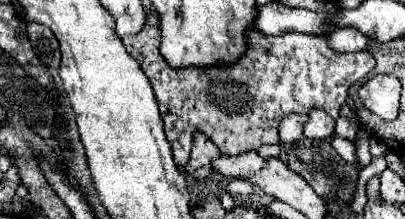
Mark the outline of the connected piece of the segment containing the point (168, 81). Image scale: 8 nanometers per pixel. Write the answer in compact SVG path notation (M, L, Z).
M149 26L139 36L125 36L123 44L127 52L139 62L143 72L153 84L159 110L165 122L165 134L173 148L173 158L177 166L185 166L189 162L191 144L195 132L207 134L221 150L221 154L241 154L247 150L257 150L263 144L277 144L279 134L277 126L281 118L289 112L307 114L313 106L319 106L331 114L331 118L339 118L339 110L347 100L347 92L351 84L363 80L373 68L375 58L365 52L335 52L329 48L327 34L301 34L291 32L283 36L263 36L261 32L249 30L245 32L247 38L247 50L241 54L241 58L233 64L215 64L215 66L189 66L189 68L171 68L165 58L159 52L161 42L161 28Z

